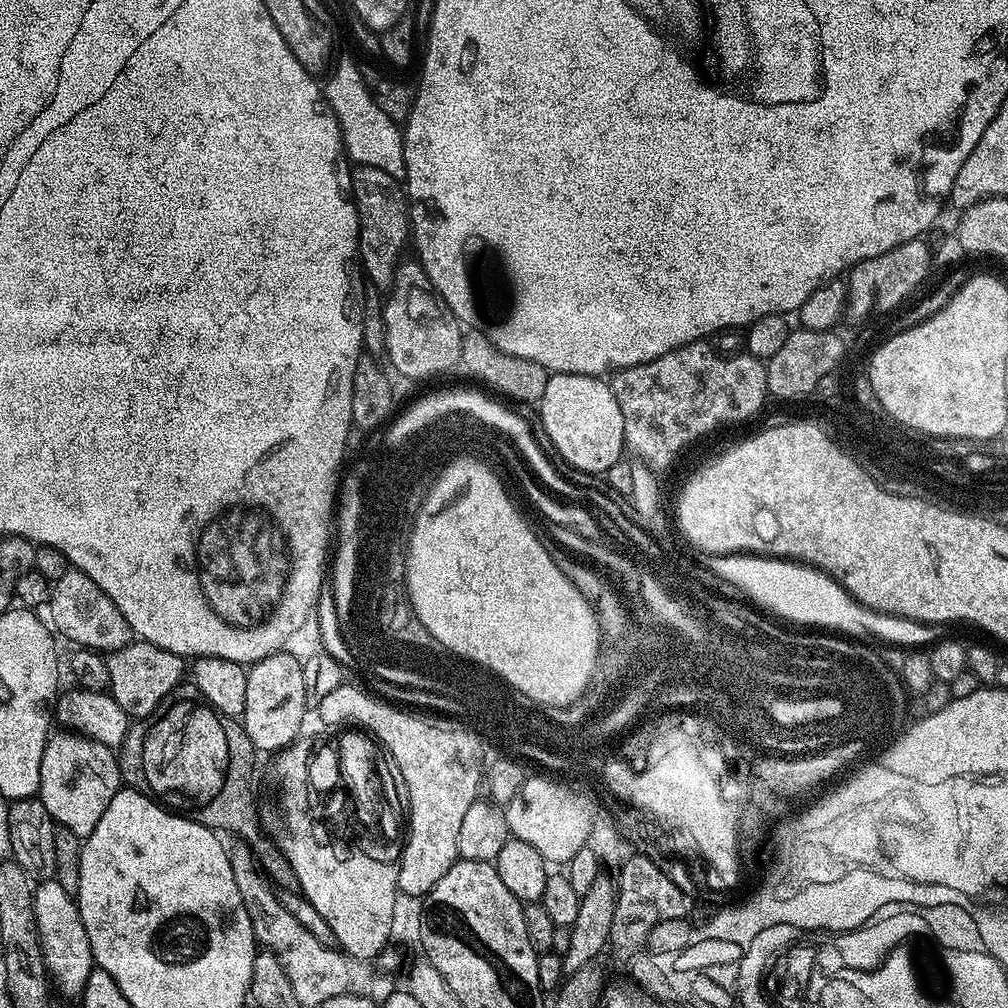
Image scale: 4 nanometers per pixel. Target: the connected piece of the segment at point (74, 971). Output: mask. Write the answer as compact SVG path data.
M54 878L39 881L34 888L34 918L51 983L55 987L57 984L68 996L83 997L86 978L90 978L94 961L90 938L86 938L86 926L82 926L82 914L74 897L66 894Z

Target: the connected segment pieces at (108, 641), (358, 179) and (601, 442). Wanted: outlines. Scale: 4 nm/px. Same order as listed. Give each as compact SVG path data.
M70 570L62 574L52 584L52 594L50 597L50 609L52 608L52 620L50 624L57 633L61 632L68 640L73 640L73 645L81 648L90 648L94 652L107 654L117 652L127 644L133 643L134 633L132 627L122 618L122 610L98 590L94 578L86 574Z
M359 166L353 177L353 199L360 220L359 246L361 269L367 281L381 292L388 292L396 283L402 254L411 239L408 218L409 203L401 183L392 175L374 166Z
M558 372L549 375L546 390L538 401L538 409L546 432L550 434L555 455L567 462L569 469L577 472L606 474L614 462L618 462L625 455L624 423L622 410L618 410L618 398L614 398L612 385L607 379L598 376L583 376Z

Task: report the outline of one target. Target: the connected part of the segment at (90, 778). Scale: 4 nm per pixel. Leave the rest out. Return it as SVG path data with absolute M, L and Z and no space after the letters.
M60 730L49 735L42 754L39 800L48 811L48 817L70 834L86 837L98 826L98 818L106 814L110 798L120 791L120 762L117 753L102 742L74 732Z

